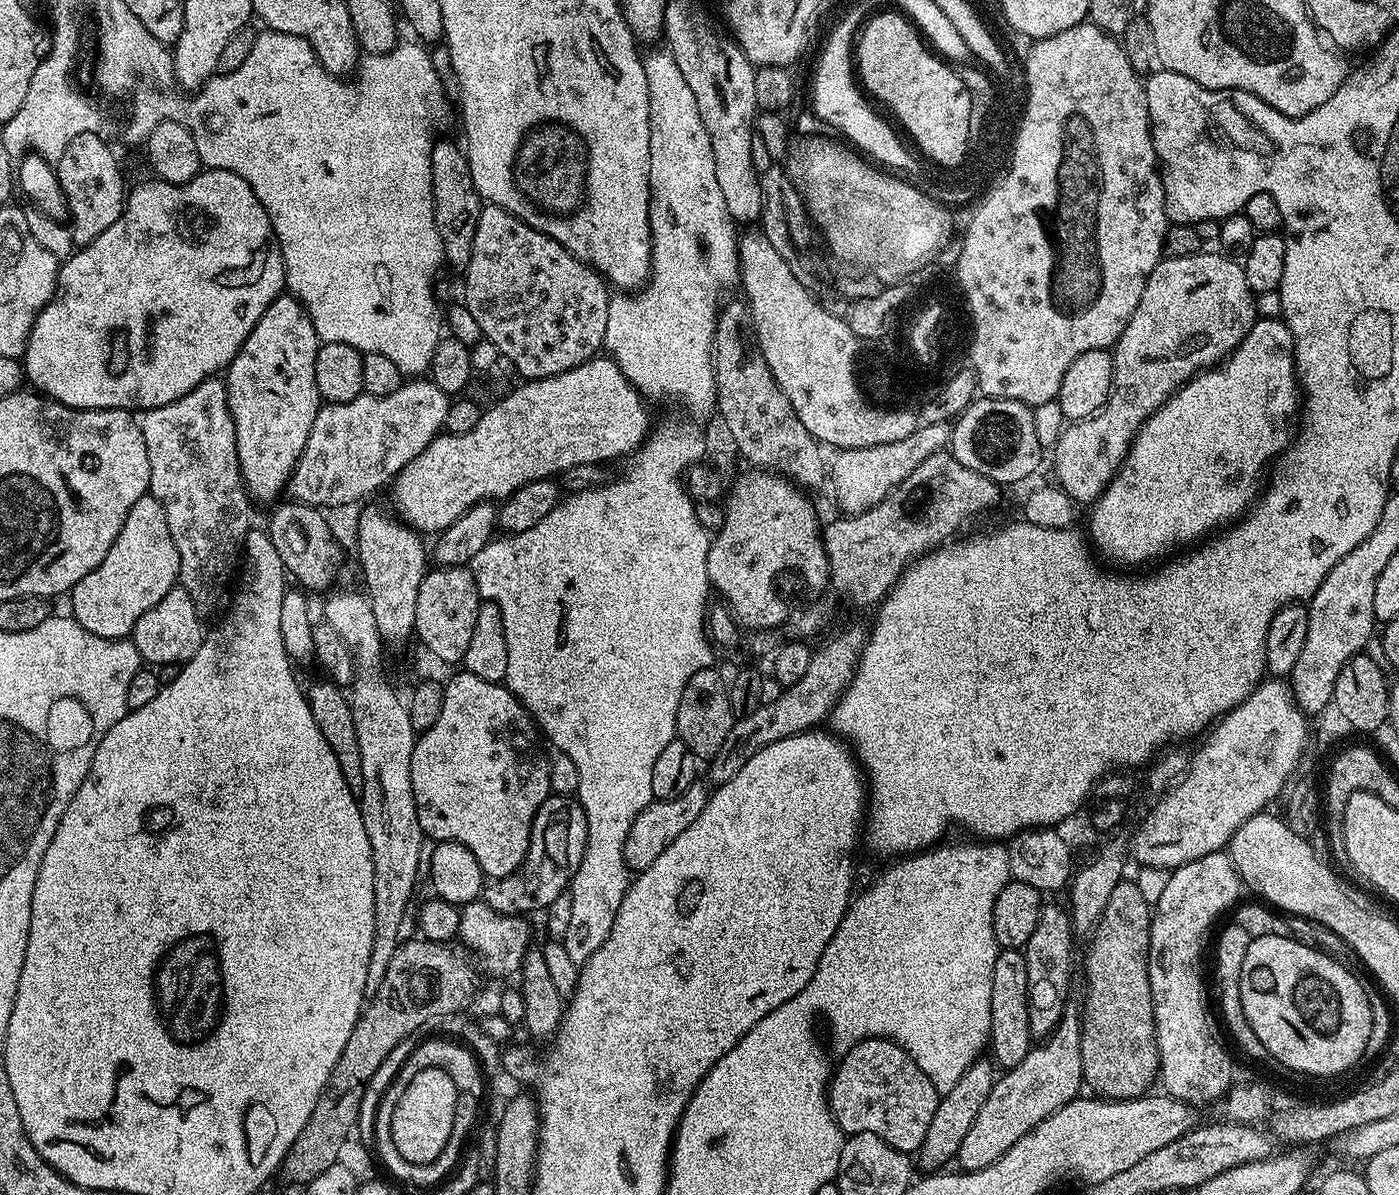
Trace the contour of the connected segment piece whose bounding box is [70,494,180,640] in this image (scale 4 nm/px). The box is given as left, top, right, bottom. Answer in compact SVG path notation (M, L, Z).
M145 494L134 502L134 506L130 506L130 514L126 514L126 522L118 538L114 538L114 546L110 546L106 558L102 558L102 562L98 562L98 566L94 566L90 574L86 574L73 586L70 593L71 615L95 636L111 640L131 637L134 622L138 622L138 618L142 618L142 614L146 614L150 606L162 602L162 598L170 589L177 587L179 575L178 550L174 546L174 538L170 538L166 510L162 510L162 506L151 494Z

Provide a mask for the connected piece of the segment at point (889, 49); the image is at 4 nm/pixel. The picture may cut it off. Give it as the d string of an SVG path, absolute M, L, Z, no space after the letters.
M884 12L881 16L874 17L868 25L867 23L863 25L859 33L858 43L854 48L859 83L866 89L869 97L877 96L881 100L896 115L895 123L901 129L904 127L909 137L920 140L920 144L924 144L936 155L936 160L950 160L950 156L954 154L952 152L954 144L956 140L960 140L960 132L968 133L966 120L968 120L970 94L964 91L964 83L962 78L958 78L956 68L945 63L903 15L892 12Z

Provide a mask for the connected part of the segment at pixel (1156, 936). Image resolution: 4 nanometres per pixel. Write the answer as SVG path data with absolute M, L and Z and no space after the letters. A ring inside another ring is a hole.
M1224 850L1206 854L1194 862L1186 862L1181 868L1173 868L1169 876L1172 877L1165 882L1164 889L1161 890L1160 897L1154 900L1152 908L1148 961L1152 998L1156 1002L1156 1044L1160 1047L1158 1076L1162 1084L1164 1080L1163 1091L1173 1100L1181 1100L1189 1106L1212 1104L1215 1100L1223 1101L1233 1087L1232 1056L1216 1037L1216 1028L1208 1013L1208 996L1204 993L1204 972L1200 969L1200 955L1204 952L1204 939L1207 938L1212 923L1241 899L1242 881L1236 863Z

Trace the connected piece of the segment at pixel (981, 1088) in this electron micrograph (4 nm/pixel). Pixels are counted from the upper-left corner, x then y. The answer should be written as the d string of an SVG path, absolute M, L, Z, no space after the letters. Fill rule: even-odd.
M977 1058L967 1068L966 1074L958 1078L958 1086L954 1090L943 1093L938 1110L934 1110L934 1119L930 1122L930 1130L926 1130L926 1138L922 1138L922 1146L918 1153L920 1164L925 1173L932 1174L943 1164L953 1163L958 1150L962 1146L962 1138L966 1138L970 1126L974 1126L974 1118L978 1118L978 1110L982 1110L986 1098L990 1098L990 1090L996 1085L998 1072L991 1059Z

